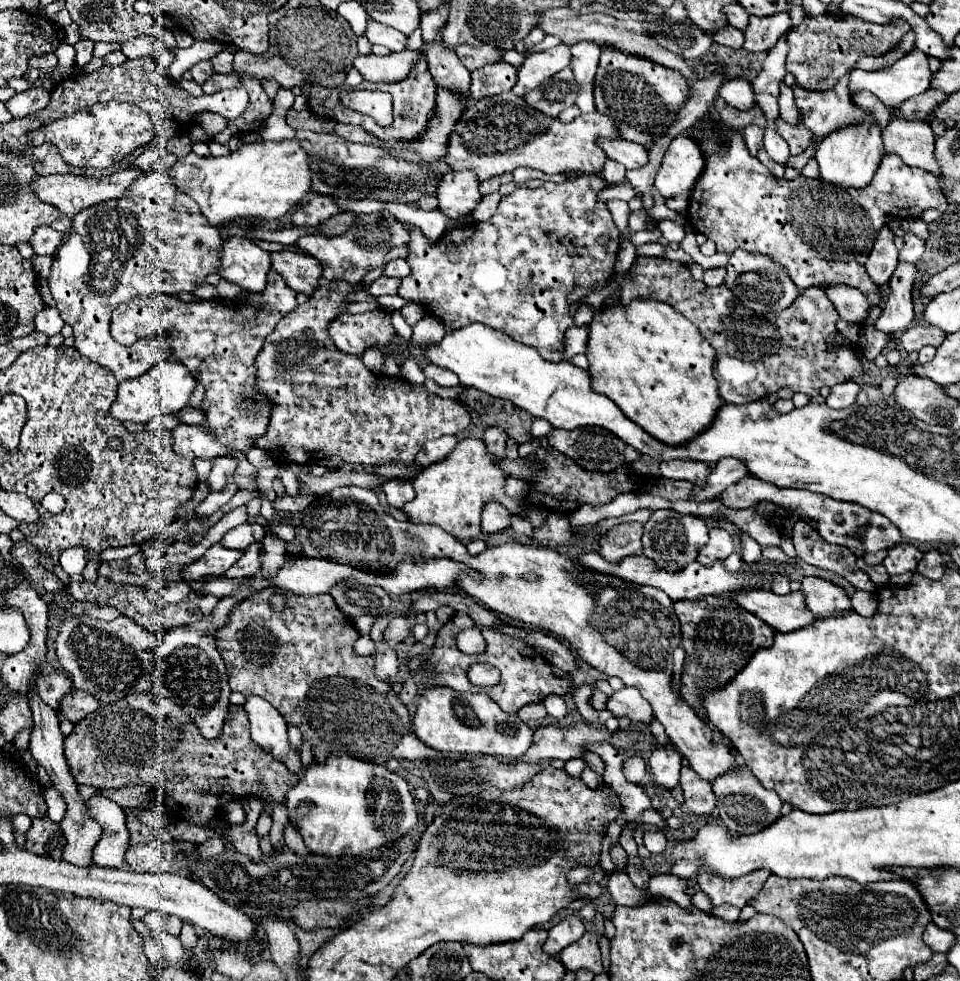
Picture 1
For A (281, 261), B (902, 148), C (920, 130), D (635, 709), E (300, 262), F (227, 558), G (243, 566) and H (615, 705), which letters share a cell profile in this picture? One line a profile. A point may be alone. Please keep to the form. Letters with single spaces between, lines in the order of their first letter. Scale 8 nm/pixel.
A E
B C
D H
F
G

